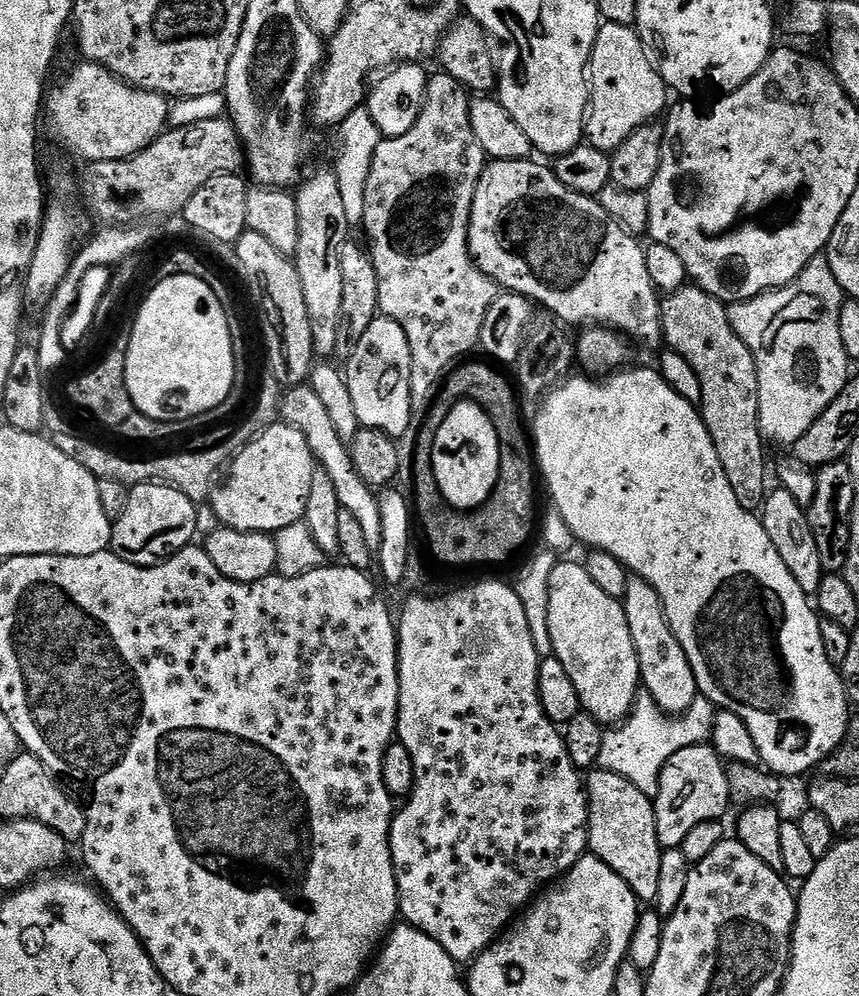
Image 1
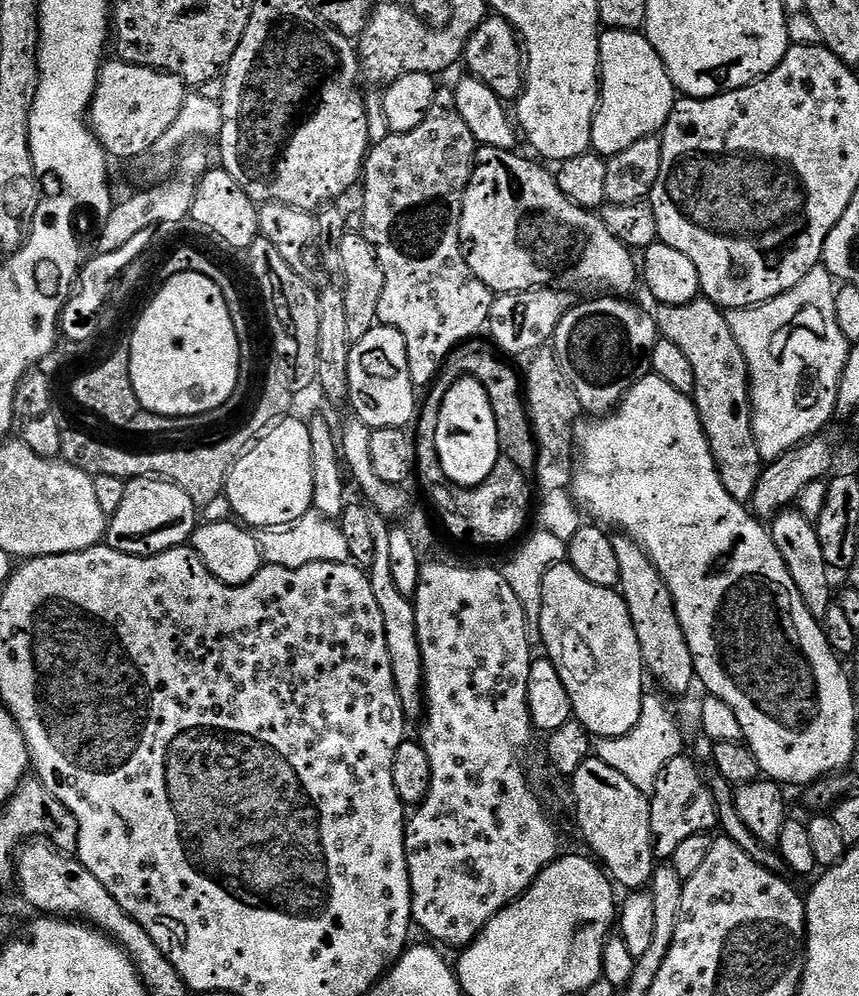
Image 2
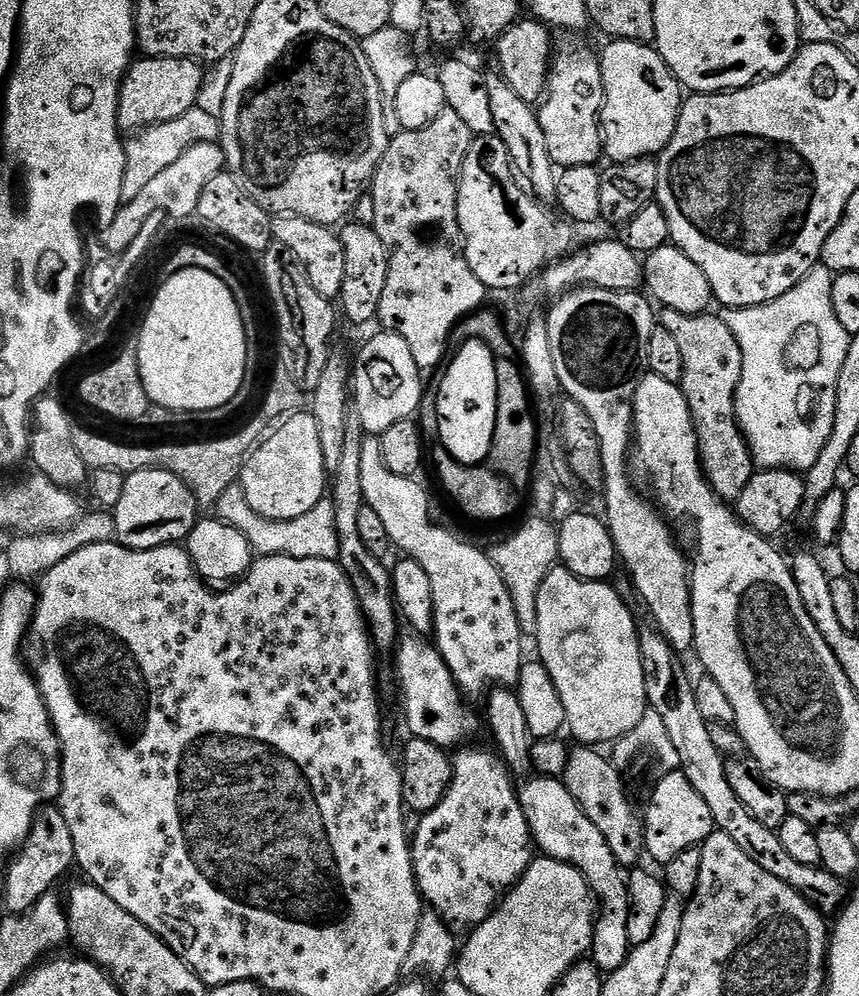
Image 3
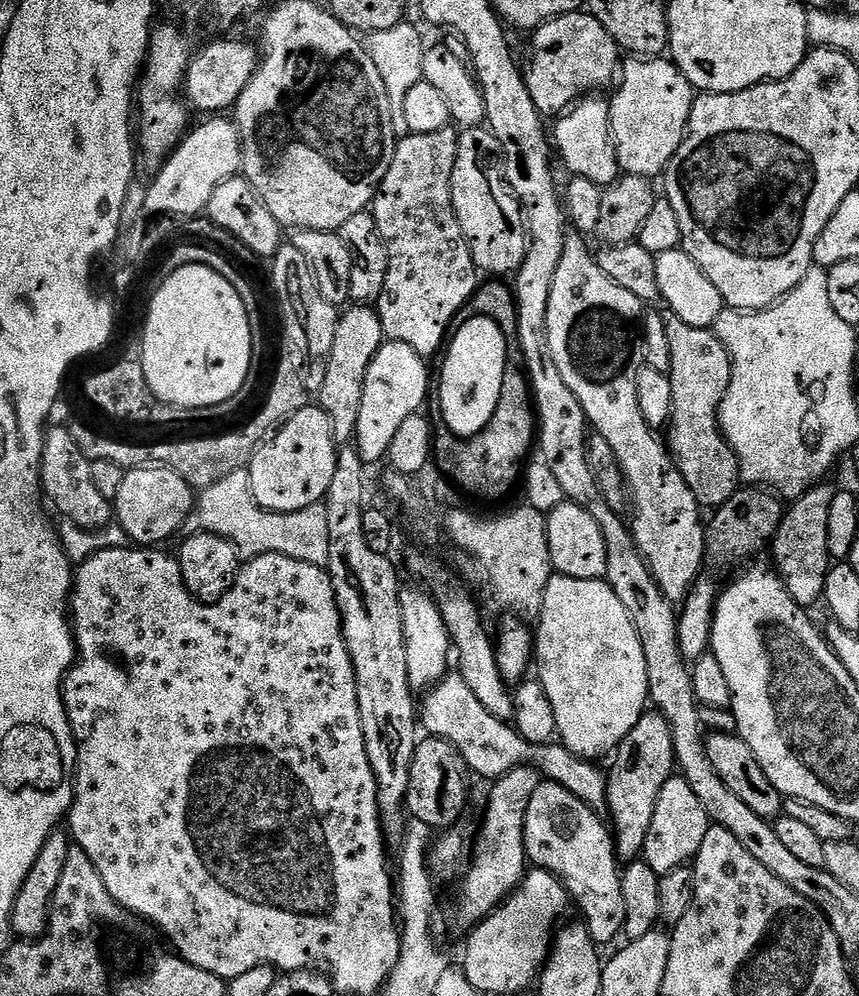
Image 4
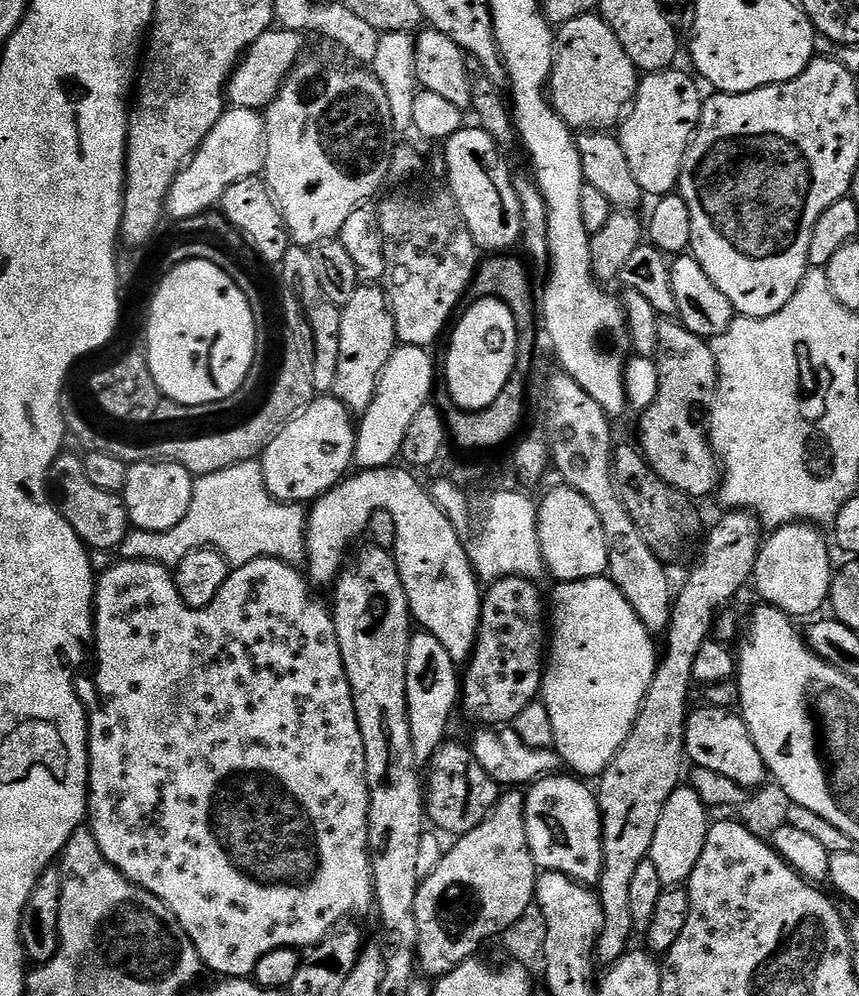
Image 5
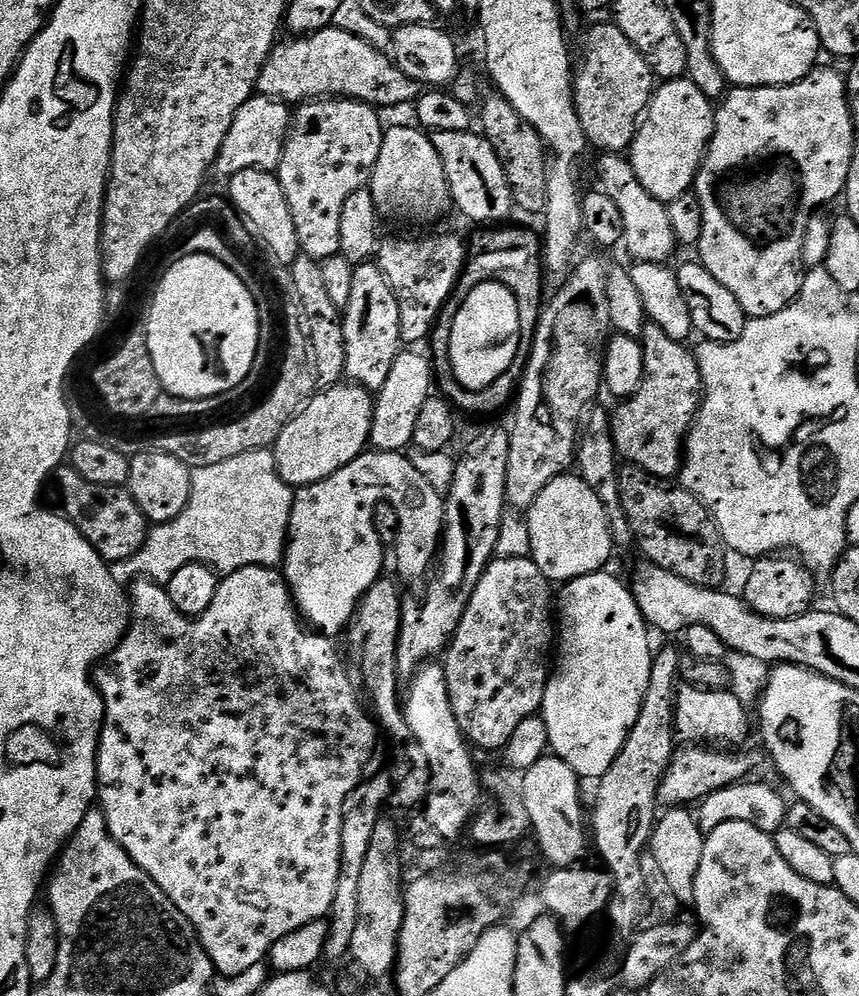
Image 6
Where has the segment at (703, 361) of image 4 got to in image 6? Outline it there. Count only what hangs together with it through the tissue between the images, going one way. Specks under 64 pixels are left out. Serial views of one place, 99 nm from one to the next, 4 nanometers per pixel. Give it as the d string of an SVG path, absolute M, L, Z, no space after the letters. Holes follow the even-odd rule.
M649 323L642 337L644 345L644 381L638 390L619 405L620 409L611 413L612 440L616 444L617 453L627 463L637 464L652 476L668 478L679 473L684 459L684 441L688 438L688 430L693 427L700 411L702 385L700 383L700 367L696 361L695 351L687 348L687 343L670 338L662 326Z

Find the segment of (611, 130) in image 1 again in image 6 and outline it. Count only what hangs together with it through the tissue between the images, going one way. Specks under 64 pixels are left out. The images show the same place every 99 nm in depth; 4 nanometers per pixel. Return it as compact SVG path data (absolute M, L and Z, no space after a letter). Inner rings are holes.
M681 78L661 83L653 92L652 102L632 139L630 159L634 174L638 174L638 182L642 182L655 200L666 205L689 195L715 129L713 101L694 82Z

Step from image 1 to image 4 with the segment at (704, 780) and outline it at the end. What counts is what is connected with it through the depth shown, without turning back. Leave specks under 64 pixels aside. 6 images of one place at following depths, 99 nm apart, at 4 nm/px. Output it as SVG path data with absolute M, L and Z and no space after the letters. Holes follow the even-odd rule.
M674 774L666 786L662 786L662 794L658 794L658 806L654 806L654 822L650 822L650 834L646 834L642 859L660 877L676 868L685 867L689 862L695 861L709 827L706 810L702 810L702 802L698 802L694 790L690 790L690 782L686 782L683 776Z

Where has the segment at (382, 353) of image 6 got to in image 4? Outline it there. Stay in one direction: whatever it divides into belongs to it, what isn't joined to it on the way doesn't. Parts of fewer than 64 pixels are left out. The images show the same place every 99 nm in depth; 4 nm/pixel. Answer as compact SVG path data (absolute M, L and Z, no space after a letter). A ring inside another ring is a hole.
M352 306L347 311L341 315L338 322L338 334L334 334L334 347L328 355L324 375L318 380L318 407L330 418L332 433L337 445L340 446L351 445L356 439L358 410L362 410L362 386L366 382L366 370L370 368L374 354L378 354L380 347L386 343L380 314L375 307Z

